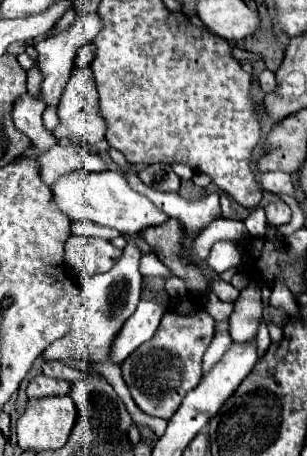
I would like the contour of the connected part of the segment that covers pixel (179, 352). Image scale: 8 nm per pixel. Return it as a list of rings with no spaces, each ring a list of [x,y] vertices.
[[[195,310],[189,316],[167,312],[155,336],[141,344],[123,364],[123,380],[135,400],[135,404],[149,416],[171,418],[179,408],[183,396],[193,390],[203,376],[203,354],[207,352],[215,334],[213,318],[203,310]]]

